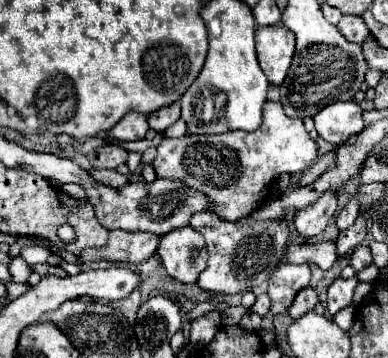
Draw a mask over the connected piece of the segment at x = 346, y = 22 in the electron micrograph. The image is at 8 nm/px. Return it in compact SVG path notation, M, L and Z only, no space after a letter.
M342 16L338 22L338 30L350 40L350 42L362 42L370 30L366 28L362 16Z

